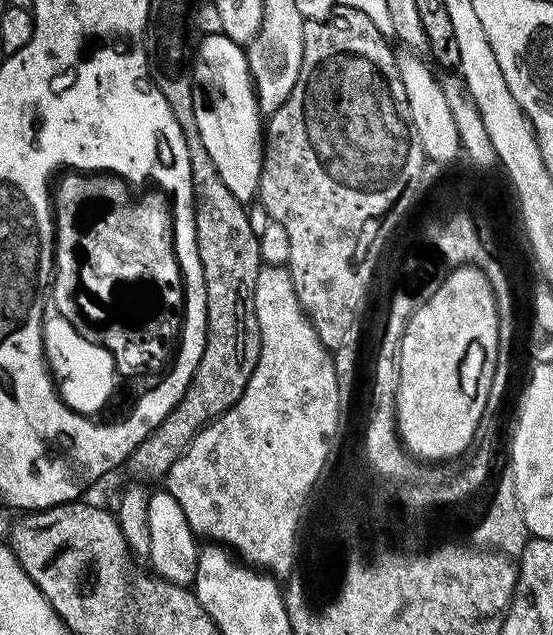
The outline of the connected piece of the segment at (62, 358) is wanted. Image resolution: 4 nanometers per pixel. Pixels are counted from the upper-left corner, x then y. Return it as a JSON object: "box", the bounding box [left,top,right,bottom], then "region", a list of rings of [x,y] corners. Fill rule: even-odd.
{"box":[43,314,118,416],"region":[[[59,314],[47,315],[43,324],[44,354],[49,372],[63,401],[80,415],[96,416],[114,392],[118,369],[116,360],[95,339],[84,336]]]}

